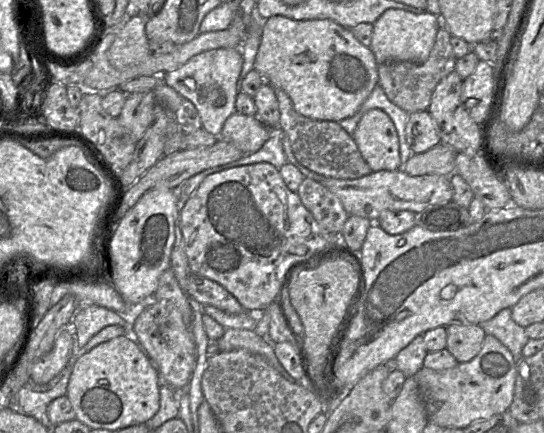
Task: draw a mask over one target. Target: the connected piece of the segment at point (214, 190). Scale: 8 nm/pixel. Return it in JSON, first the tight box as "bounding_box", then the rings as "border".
{"bounding_box":[180,162,340,314],"border":[[[266,162],[237,166],[207,176],[182,207],[180,211],[180,228],[192,273],[219,283],[239,301],[245,311],[257,314],[264,311],[269,304],[275,302],[276,295],[287,276],[289,276],[289,269],[294,263],[309,257],[314,252],[335,241],[340,241],[340,234],[331,233],[323,229],[316,222],[311,212],[302,204],[297,192],[292,192],[285,185],[279,169]]]}

